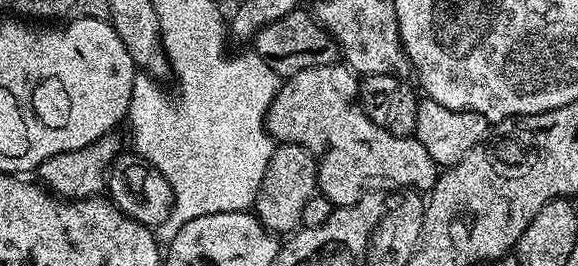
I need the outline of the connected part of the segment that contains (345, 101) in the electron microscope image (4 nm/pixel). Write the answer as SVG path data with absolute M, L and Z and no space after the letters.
M331 65L329 67L313 67L312 69L304 69L300 73L289 76L279 86L276 97L272 101L272 105L266 114L266 129L270 136L278 143L295 143L304 149L308 149L308 153L313 155L318 161L318 191L328 201L334 203L335 208L351 207L353 203L357 203L362 198L364 192L371 186L369 185L373 179L387 179L387 184L393 185L398 189L413 189L418 193L429 193L434 188L434 183L437 181L440 168L438 164L432 161L432 157L428 157L427 151L424 150L424 145L420 145L420 141L413 137L396 137L392 133L388 133L388 129L380 129L380 125L376 125L376 121L372 121L368 117L368 113L364 113L362 104L358 101L358 84L359 76L355 75L349 67L345 65Z

